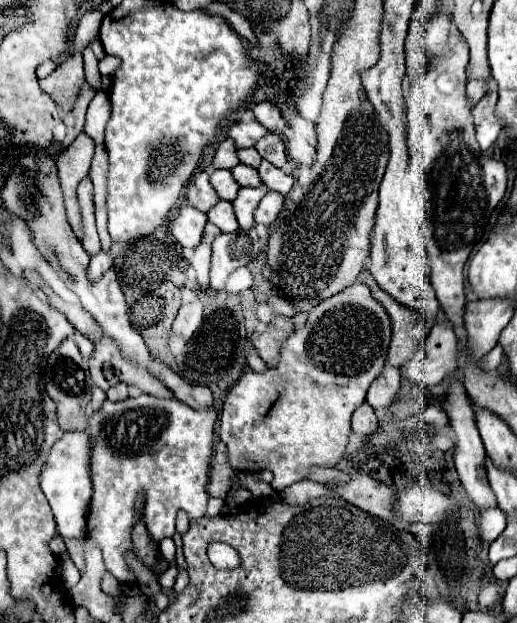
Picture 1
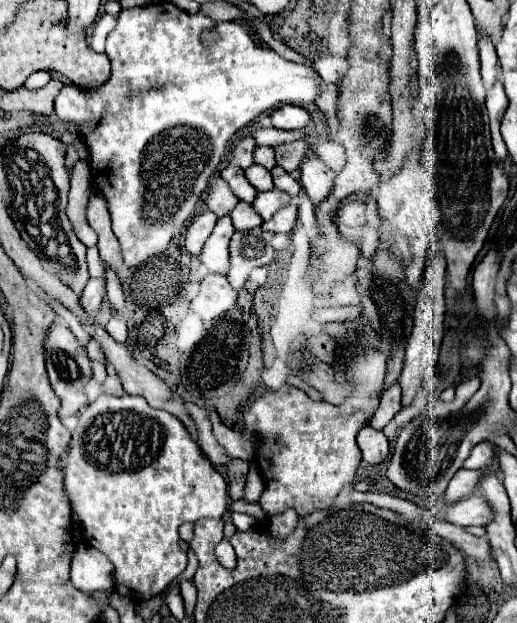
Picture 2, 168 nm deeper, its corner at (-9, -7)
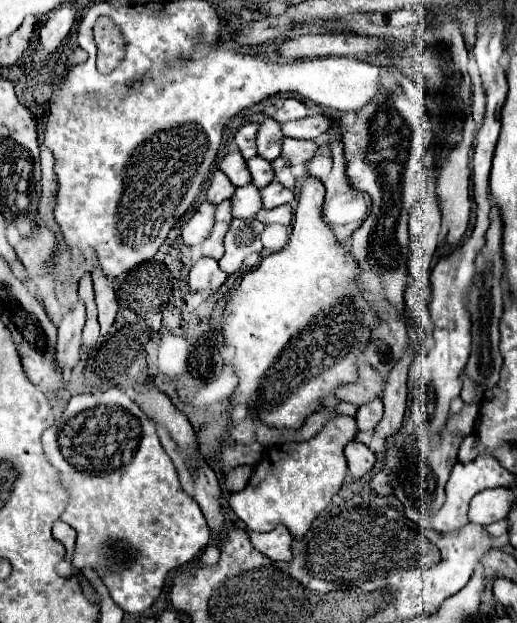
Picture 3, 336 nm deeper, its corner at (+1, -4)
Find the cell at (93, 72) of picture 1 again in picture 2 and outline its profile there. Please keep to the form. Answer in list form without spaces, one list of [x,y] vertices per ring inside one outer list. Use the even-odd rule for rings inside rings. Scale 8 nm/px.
[[[104,14],[96,24],[94,24],[94,34],[92,34],[92,40],[90,40],[90,46],[96,50],[96,52],[104,52],[104,42],[106,42],[106,36],[108,32],[112,30],[117,24],[117,18],[110,16],[110,14]]]

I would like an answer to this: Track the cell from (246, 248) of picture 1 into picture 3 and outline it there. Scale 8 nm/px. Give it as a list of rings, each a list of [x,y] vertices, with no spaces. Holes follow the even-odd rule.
[[[234,219],[230,223],[230,229],[224,237],[226,253],[220,259],[220,267],[224,269],[224,273],[228,275],[236,273],[242,267],[246,255],[262,251],[262,243],[260,243],[262,231],[264,225],[256,219]]]

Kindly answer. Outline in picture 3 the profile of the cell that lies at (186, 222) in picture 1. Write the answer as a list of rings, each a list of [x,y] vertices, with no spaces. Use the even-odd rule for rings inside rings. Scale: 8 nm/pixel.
[[[202,203],[196,213],[184,223],[182,227],[182,233],[180,233],[180,239],[184,241],[184,245],[198,245],[206,239],[206,235],[210,233],[212,225],[214,225],[214,205],[212,203]]]

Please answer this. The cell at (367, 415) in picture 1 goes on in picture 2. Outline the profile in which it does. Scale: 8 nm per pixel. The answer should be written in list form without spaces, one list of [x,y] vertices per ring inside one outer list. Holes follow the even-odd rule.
[[[364,426],[358,432],[356,444],[358,444],[360,452],[362,452],[362,460],[368,462],[368,464],[380,464],[388,456],[388,440],[386,440],[386,436],[382,432],[370,428],[370,426]]]

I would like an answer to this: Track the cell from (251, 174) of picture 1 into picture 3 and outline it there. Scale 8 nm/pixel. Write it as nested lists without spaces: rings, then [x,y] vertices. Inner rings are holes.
[[[252,157],[252,159],[246,161],[246,165],[248,165],[248,171],[250,171],[250,175],[252,175],[252,183],[254,183],[258,189],[262,189],[262,187],[266,187],[268,183],[272,183],[274,173],[272,173],[272,167],[270,167],[270,163],[268,163],[266,159],[262,159],[262,157]]]

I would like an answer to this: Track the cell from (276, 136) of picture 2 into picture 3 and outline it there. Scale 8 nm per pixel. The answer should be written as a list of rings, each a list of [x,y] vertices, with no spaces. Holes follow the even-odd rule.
[[[310,115],[298,121],[288,121],[282,125],[282,133],[294,139],[318,139],[330,129],[330,119],[324,115]]]

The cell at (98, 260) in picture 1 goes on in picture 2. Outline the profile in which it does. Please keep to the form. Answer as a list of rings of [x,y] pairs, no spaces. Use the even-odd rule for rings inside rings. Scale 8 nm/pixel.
[[[88,280],[86,288],[80,294],[80,306],[92,318],[98,314],[102,298],[104,298],[104,282],[102,280]]]

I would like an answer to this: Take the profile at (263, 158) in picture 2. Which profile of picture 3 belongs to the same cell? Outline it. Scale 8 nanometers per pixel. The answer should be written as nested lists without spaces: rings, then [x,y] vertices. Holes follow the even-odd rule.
[[[264,119],[256,135],[258,155],[266,161],[274,161],[282,151],[282,139],[284,135],[280,131],[280,123],[276,123],[274,119]]]

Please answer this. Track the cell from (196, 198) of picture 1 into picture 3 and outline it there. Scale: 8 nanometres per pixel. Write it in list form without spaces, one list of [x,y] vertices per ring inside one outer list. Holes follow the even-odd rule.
[[[222,171],[214,173],[214,179],[206,191],[206,201],[210,201],[212,205],[220,205],[222,201],[230,199],[234,195],[234,185],[226,179],[226,175]]]

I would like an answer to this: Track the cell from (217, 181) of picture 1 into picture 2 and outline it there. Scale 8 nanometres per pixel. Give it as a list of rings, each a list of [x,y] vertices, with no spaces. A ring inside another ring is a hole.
[[[230,164],[226,170],[222,170],[222,178],[230,184],[232,192],[234,192],[240,200],[244,200],[244,202],[252,202],[252,200],[254,200],[256,188],[246,180],[242,168]]]

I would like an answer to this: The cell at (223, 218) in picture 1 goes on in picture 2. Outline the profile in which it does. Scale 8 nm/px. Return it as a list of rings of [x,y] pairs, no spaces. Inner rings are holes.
[[[238,202],[236,208],[230,212],[230,218],[232,218],[232,224],[236,230],[250,230],[264,222],[260,218],[260,214],[248,202]]]

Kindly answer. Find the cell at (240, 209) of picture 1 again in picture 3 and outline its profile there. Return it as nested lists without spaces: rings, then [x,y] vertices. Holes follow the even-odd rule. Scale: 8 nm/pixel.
[[[272,181],[270,185],[266,185],[262,191],[262,207],[264,209],[274,209],[278,205],[284,205],[284,203],[292,203],[294,201],[294,193],[286,187],[282,187],[278,181]]]

